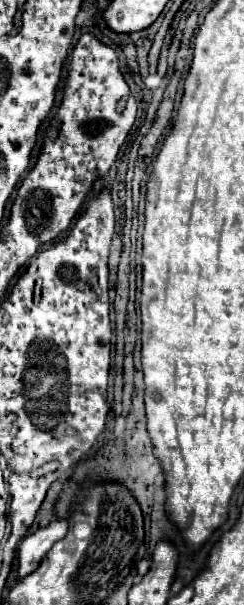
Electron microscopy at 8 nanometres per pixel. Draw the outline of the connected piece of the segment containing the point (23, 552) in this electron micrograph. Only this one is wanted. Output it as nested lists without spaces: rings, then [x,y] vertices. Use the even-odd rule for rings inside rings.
[[[55,518],[49,526],[29,534],[23,540],[23,544],[19,546],[19,558],[17,558],[19,560],[19,576],[21,578],[31,574],[33,570],[37,570],[37,566],[45,560],[45,556],[51,550],[51,546],[57,540],[65,538],[67,528],[69,528],[67,518]]]

